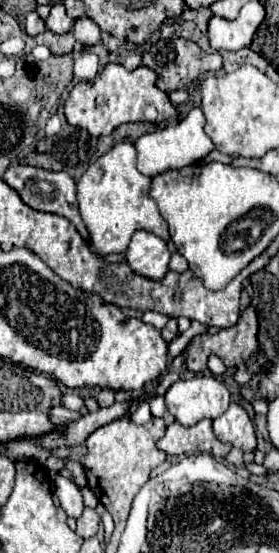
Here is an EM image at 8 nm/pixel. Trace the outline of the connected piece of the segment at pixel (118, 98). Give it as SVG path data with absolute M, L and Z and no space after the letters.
M107 64L93 82L75 84L65 100L65 118L69 124L85 128L91 136L107 136L121 124L143 120L143 110L147 106L155 106L157 122L177 122L177 114L169 102L169 96L155 86L155 80L157 74L147 66L127 70L123 64Z

